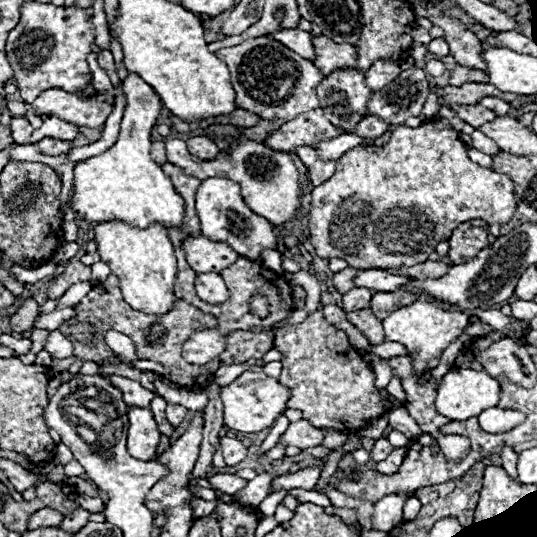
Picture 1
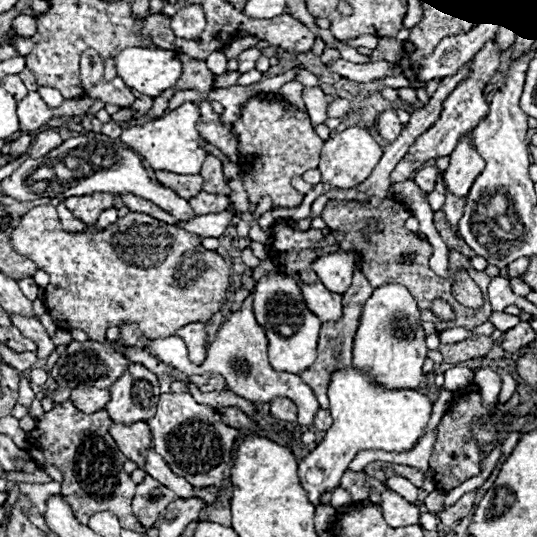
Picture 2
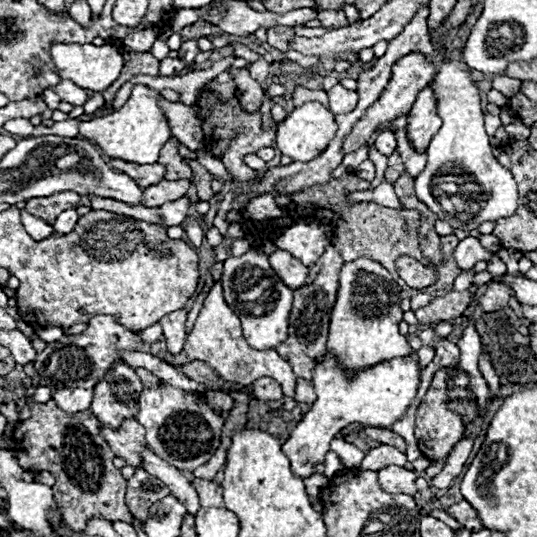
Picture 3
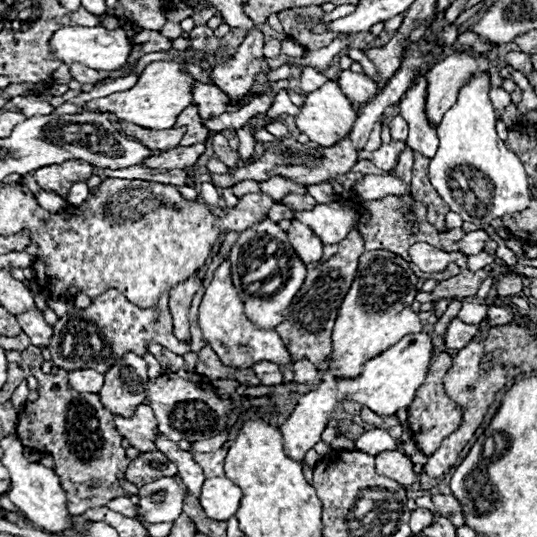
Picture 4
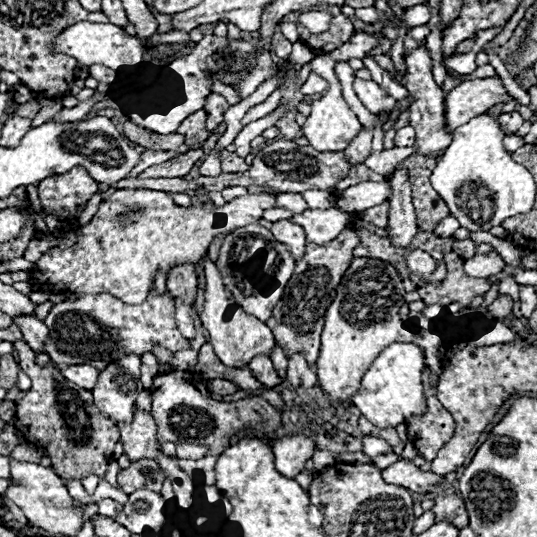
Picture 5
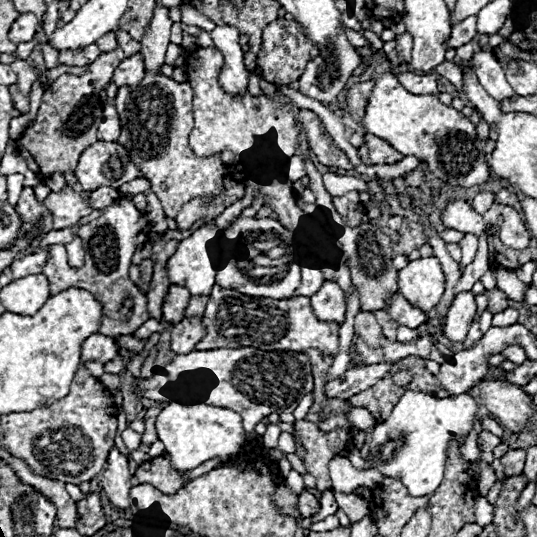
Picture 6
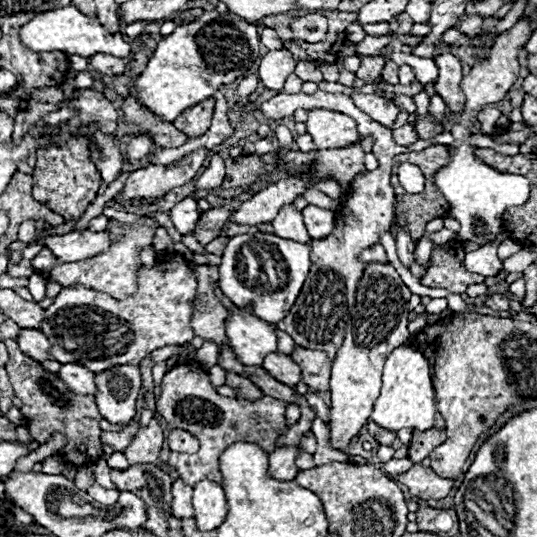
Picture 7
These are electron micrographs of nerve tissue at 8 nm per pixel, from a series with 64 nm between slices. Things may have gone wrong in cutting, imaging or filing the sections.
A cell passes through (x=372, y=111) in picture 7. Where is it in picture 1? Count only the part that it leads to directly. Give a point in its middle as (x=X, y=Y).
(x=233, y=451)

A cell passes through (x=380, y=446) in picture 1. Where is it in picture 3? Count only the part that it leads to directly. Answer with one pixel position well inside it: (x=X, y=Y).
(x=189, y=49)

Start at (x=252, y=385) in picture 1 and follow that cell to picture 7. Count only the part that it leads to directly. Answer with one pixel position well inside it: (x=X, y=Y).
(x=331, y=130)

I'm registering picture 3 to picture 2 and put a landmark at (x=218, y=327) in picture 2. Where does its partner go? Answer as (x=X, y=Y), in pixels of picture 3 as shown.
(x=191, y=314)

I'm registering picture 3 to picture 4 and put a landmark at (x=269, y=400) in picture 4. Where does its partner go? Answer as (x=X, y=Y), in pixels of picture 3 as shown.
(x=270, y=418)

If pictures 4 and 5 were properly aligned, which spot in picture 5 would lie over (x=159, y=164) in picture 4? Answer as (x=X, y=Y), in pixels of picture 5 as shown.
(x=156, y=173)

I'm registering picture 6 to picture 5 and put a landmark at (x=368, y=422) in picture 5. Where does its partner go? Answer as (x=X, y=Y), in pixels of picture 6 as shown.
(x=157, y=414)

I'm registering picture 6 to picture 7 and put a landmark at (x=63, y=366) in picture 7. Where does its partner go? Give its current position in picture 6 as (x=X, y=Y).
(x=115, y=111)

